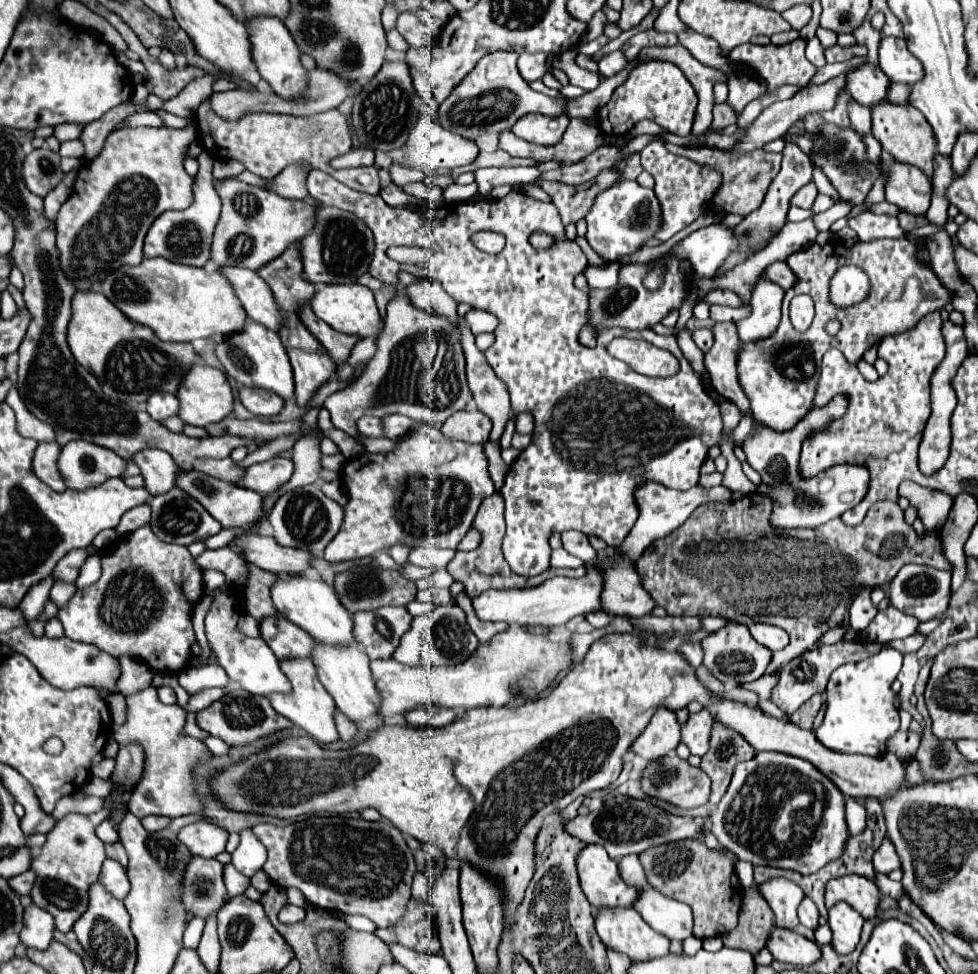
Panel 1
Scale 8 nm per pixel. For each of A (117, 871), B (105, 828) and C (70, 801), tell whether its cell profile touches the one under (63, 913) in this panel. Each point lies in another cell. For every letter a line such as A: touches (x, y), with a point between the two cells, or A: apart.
A: touches (100, 869)
B: touches (95, 830)
C: touches (82, 813)

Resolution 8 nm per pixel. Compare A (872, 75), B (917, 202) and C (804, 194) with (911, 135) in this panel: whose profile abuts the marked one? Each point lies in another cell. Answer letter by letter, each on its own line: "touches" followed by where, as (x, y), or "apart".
A: touches (877, 103)
B: touches (914, 166)
C: apart

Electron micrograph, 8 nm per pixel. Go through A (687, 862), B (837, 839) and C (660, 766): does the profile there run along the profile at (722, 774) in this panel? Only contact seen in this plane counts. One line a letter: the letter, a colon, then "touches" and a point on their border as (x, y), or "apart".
A: apart
B: touches (731, 779)
C: touches (710, 781)

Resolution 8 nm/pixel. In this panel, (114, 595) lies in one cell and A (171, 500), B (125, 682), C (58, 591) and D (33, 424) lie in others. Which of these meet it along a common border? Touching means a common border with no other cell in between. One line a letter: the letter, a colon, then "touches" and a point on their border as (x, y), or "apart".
A: touches (164, 540)
B: touches (139, 659)
C: touches (68, 599)
D: apart

